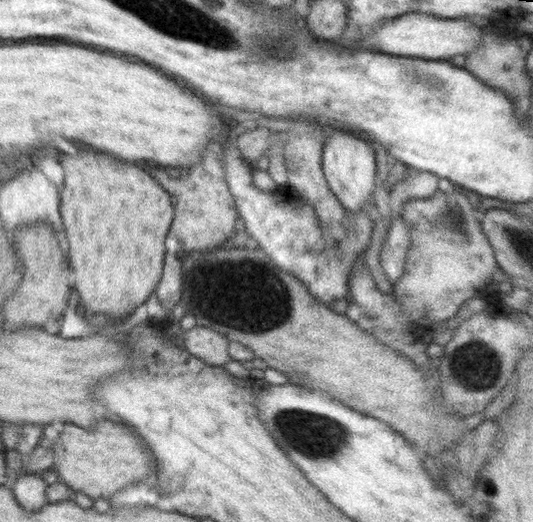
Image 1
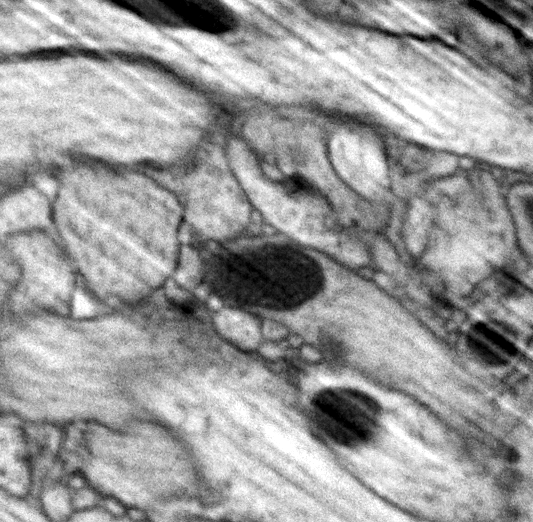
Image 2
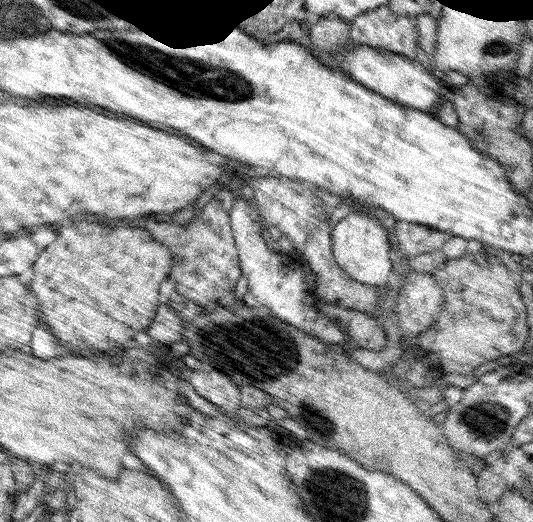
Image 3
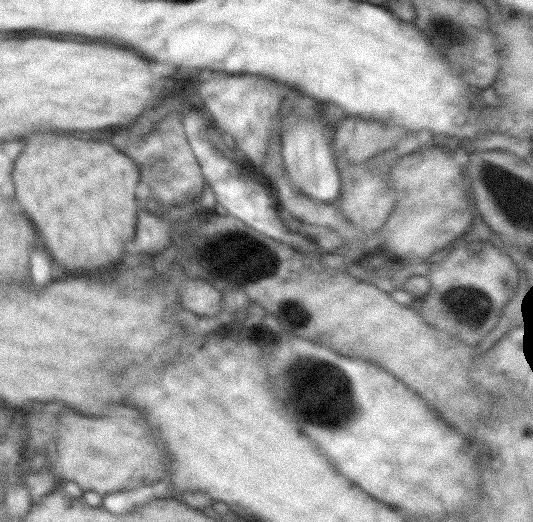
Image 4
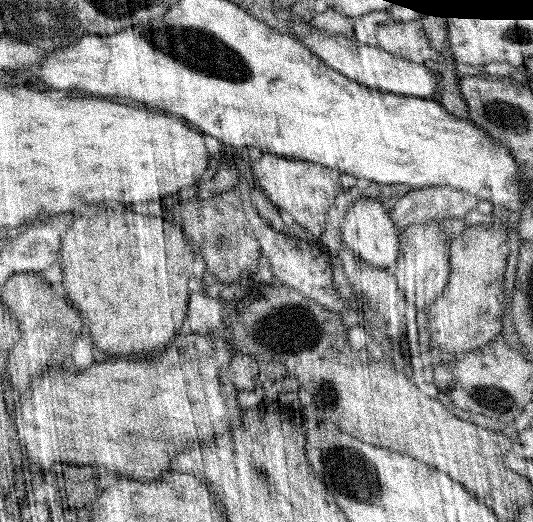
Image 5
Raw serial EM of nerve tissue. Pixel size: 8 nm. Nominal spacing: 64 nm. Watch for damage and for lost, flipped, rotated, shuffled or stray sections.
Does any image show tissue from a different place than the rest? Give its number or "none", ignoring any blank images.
none

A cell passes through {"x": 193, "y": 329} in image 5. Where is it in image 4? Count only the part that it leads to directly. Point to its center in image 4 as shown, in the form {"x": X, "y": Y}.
{"x": 152, "y": 234}

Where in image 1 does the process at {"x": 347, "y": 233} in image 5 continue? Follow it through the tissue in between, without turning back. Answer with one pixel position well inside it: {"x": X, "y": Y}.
{"x": 348, "y": 164}

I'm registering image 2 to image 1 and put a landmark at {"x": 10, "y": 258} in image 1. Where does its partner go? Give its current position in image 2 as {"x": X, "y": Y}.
{"x": 6, "y": 254}

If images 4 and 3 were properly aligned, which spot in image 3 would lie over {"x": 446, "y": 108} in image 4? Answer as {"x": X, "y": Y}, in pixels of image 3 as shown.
{"x": 490, "y": 214}

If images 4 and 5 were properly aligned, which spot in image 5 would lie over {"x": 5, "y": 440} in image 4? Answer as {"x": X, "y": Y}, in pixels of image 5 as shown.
{"x": 33, "y": 500}

